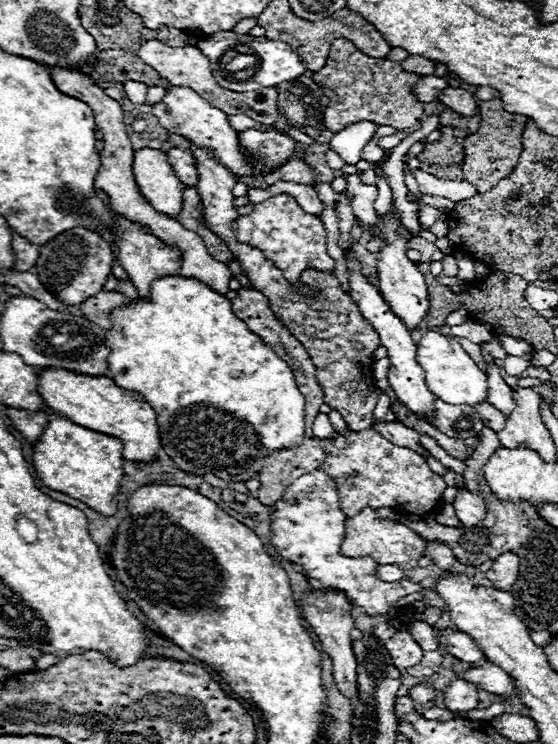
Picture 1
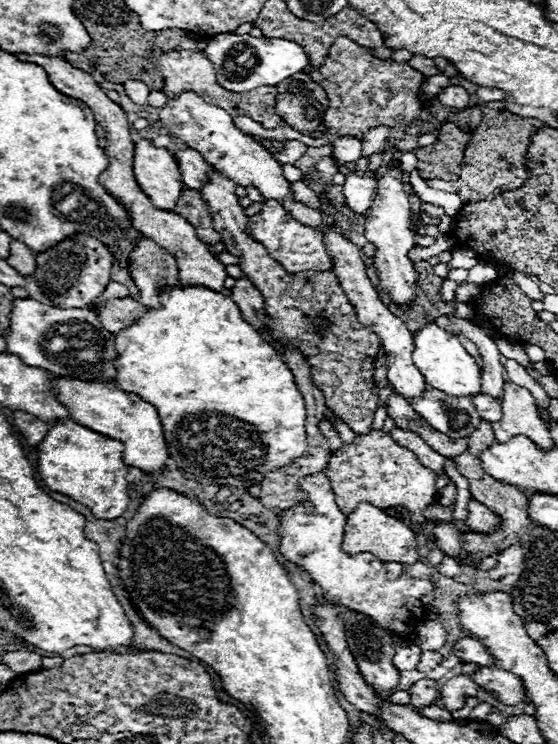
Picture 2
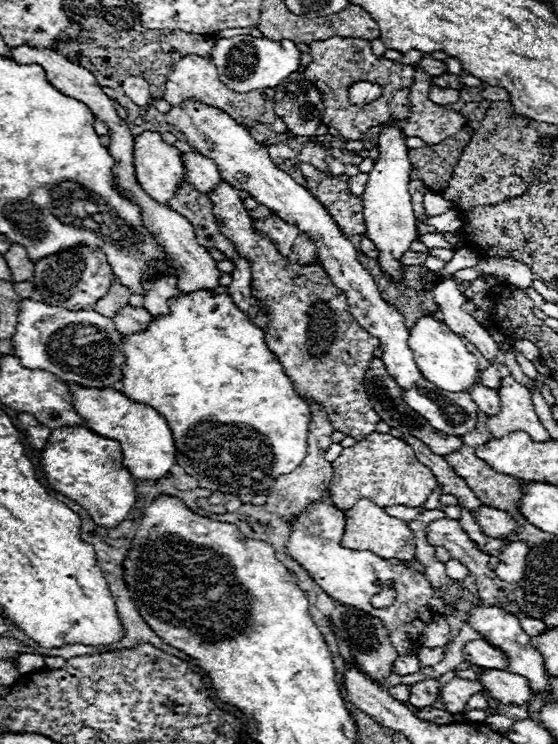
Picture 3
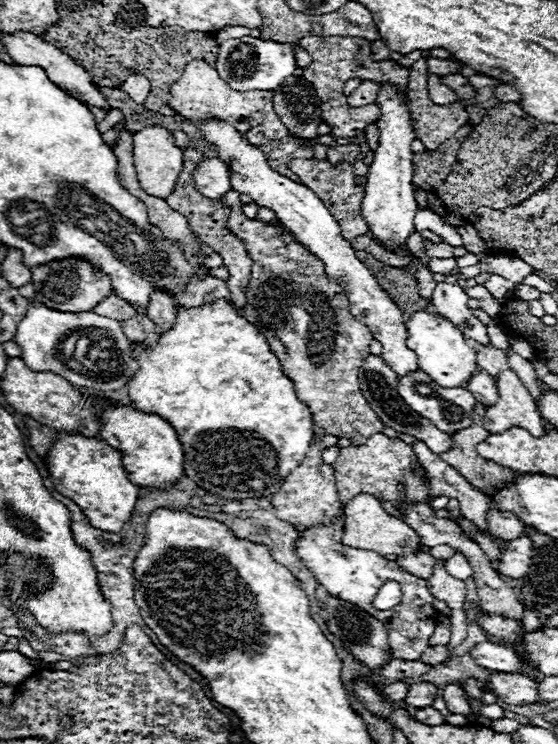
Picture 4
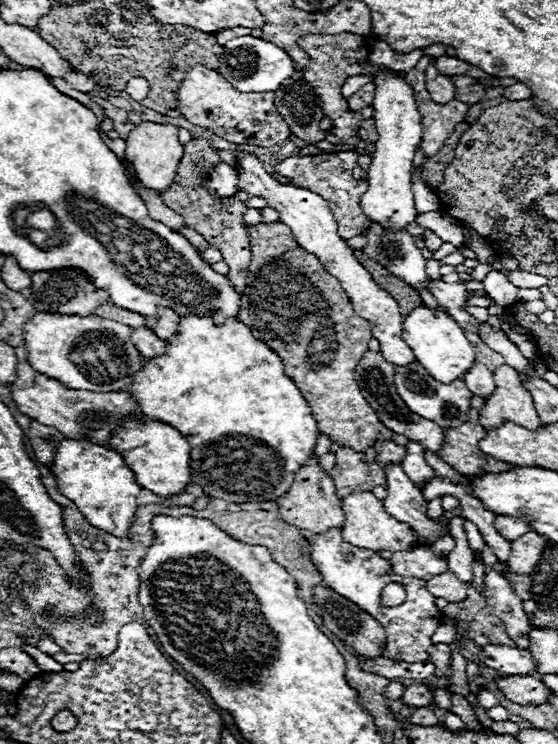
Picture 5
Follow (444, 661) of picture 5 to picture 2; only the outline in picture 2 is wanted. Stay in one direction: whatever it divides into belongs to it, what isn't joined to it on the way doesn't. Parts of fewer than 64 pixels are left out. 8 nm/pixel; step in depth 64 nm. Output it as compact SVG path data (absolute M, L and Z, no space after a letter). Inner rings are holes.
M422 650L418 670L420 670L420 672L426 672L426 670L438 666L440 660L442 660L442 654L440 654L440 652L434 652L434 650Z

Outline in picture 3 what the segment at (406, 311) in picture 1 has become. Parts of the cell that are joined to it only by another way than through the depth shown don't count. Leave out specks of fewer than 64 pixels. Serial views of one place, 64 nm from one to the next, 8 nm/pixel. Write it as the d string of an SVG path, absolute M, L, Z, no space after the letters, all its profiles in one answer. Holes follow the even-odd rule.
M388 122L380 126L378 138L378 160L374 168L368 172L368 184L364 190L364 220L366 220L366 236L380 250L380 266L390 276L400 276L400 256L410 248L412 240L418 238L416 218L412 210L412 196L408 192L412 164L408 158L406 136L398 122Z

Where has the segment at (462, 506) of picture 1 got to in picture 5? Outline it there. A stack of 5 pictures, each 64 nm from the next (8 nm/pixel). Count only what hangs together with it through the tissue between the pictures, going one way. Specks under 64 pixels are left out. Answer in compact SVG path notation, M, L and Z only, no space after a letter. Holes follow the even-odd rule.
M496 516L496 528L510 542L512 540L518 540L526 532L530 532L530 526L526 522L522 522L518 518L512 518L512 516Z

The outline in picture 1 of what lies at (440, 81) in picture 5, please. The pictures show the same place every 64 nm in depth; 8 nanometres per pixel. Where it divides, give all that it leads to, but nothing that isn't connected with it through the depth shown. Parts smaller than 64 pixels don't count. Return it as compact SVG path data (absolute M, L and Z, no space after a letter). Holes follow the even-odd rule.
M448 86L448 88L444 88L440 92L438 100L444 106L448 106L450 110L454 110L454 112L458 112L462 116L474 116L474 114L480 112L476 100L472 98L472 94L468 94L464 88L452 88L452 86Z

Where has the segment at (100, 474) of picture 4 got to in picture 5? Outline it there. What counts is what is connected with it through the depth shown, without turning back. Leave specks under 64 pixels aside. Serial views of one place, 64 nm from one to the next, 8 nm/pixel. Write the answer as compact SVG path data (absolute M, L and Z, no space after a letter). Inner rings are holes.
M66 438L58 446L56 460L52 464L52 474L58 482L58 490L66 498L74 500L74 504L78 504L78 510L86 516L90 524L102 528L112 536L128 534L138 510L136 498L142 486L136 484L134 472L126 466L124 458L118 452L92 442L78 442Z

